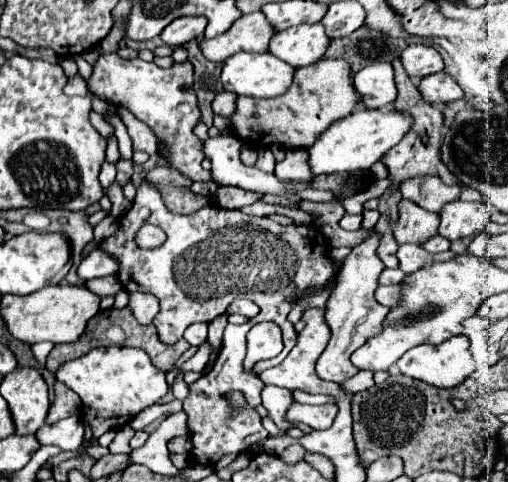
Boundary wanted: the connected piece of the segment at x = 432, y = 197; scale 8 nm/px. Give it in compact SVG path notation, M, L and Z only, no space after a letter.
M426 176L426 178L412 178L400 186L402 196L406 200L414 200L414 204L430 210L430 212L440 212L440 208L448 202L458 200L460 188L458 186L448 186L440 178Z

